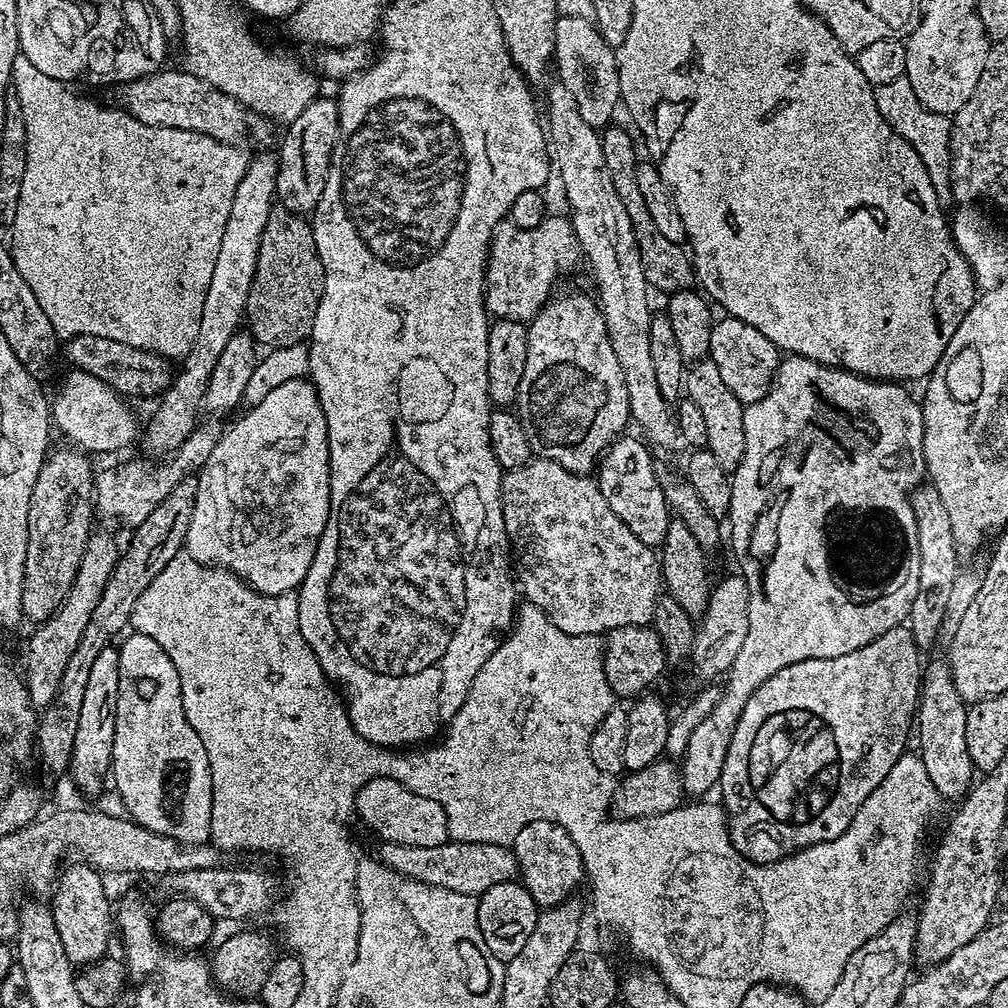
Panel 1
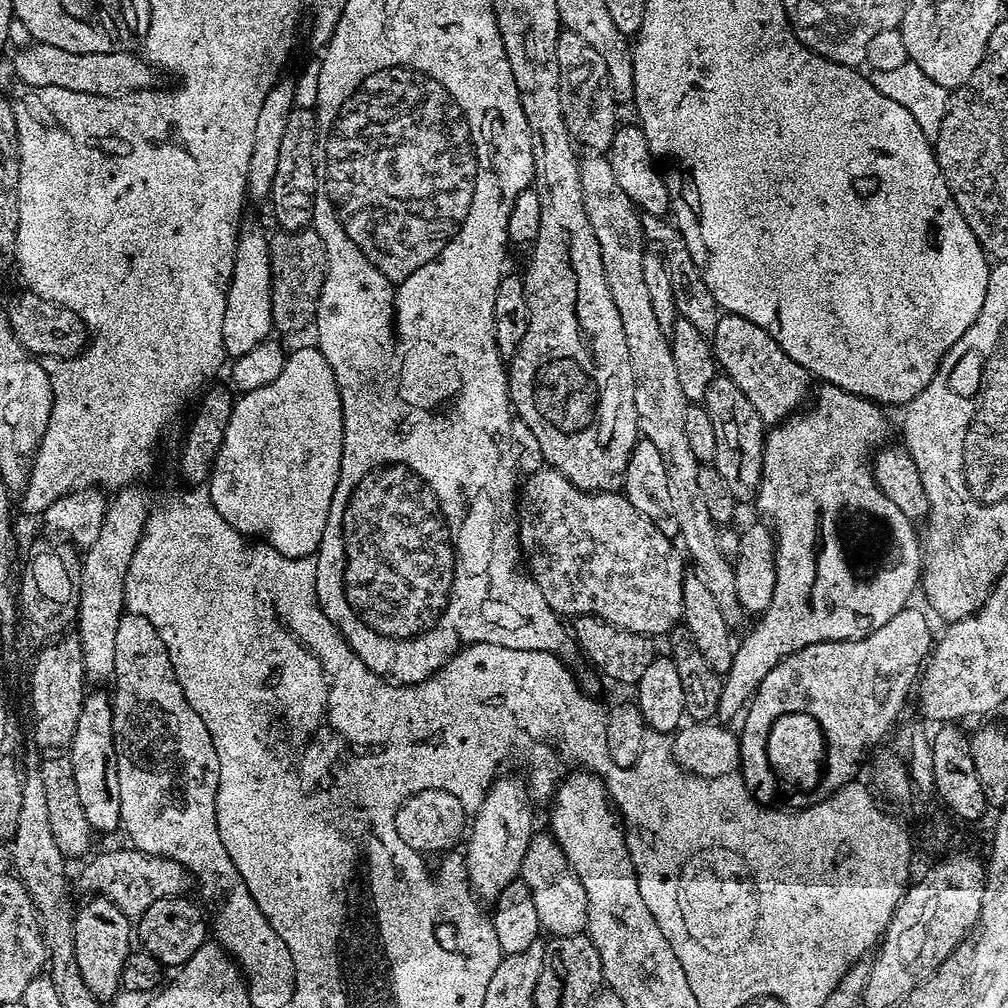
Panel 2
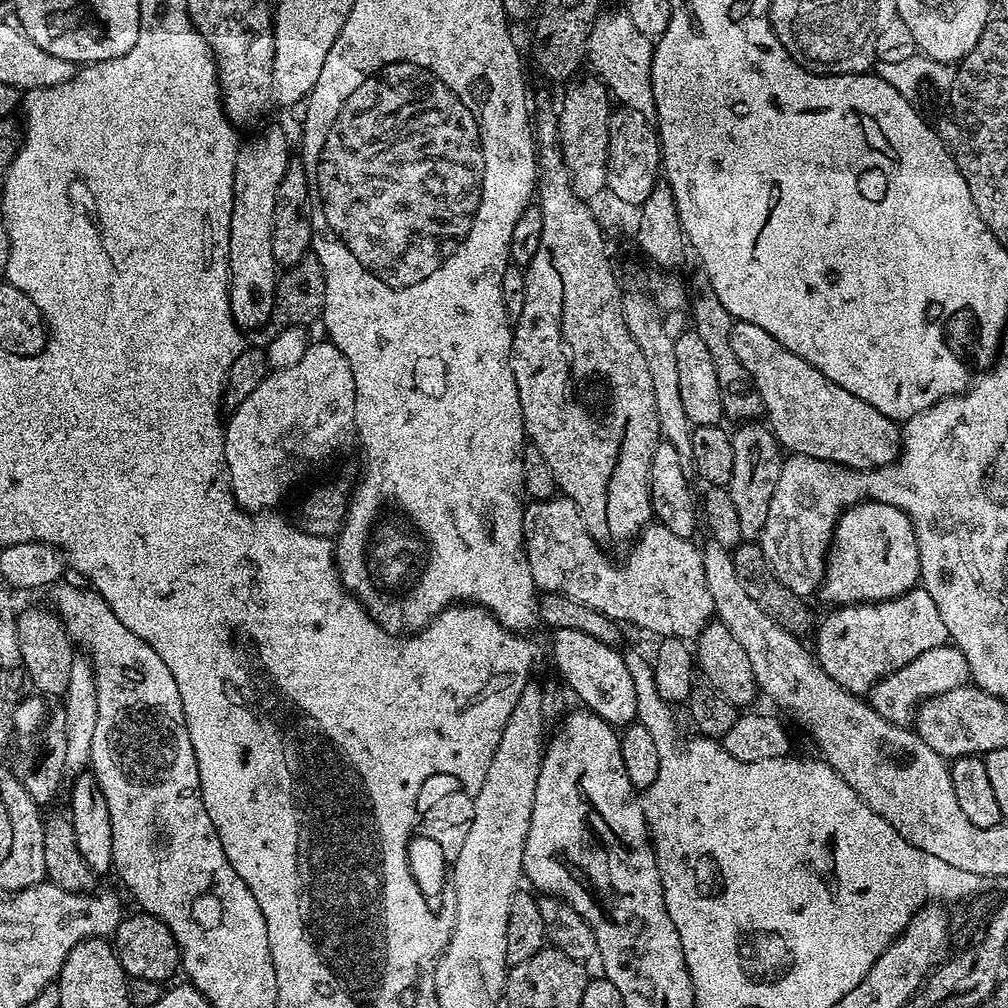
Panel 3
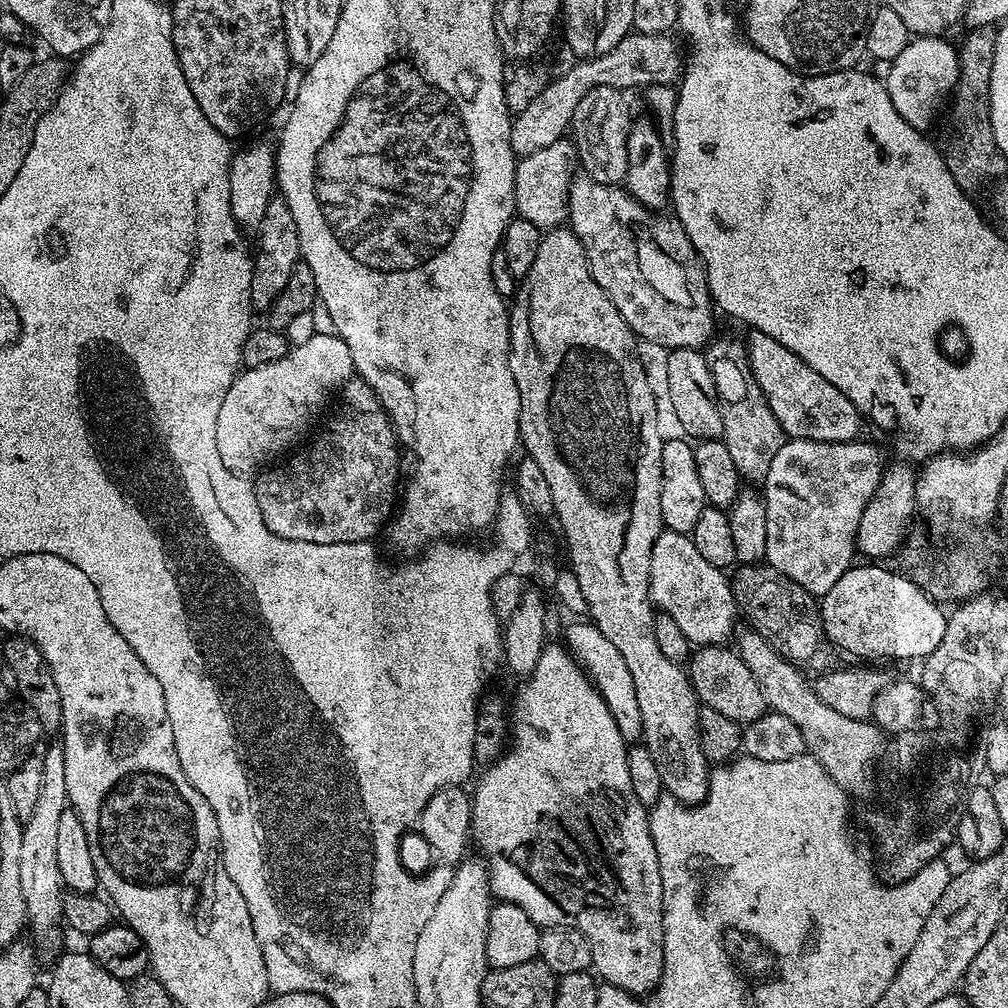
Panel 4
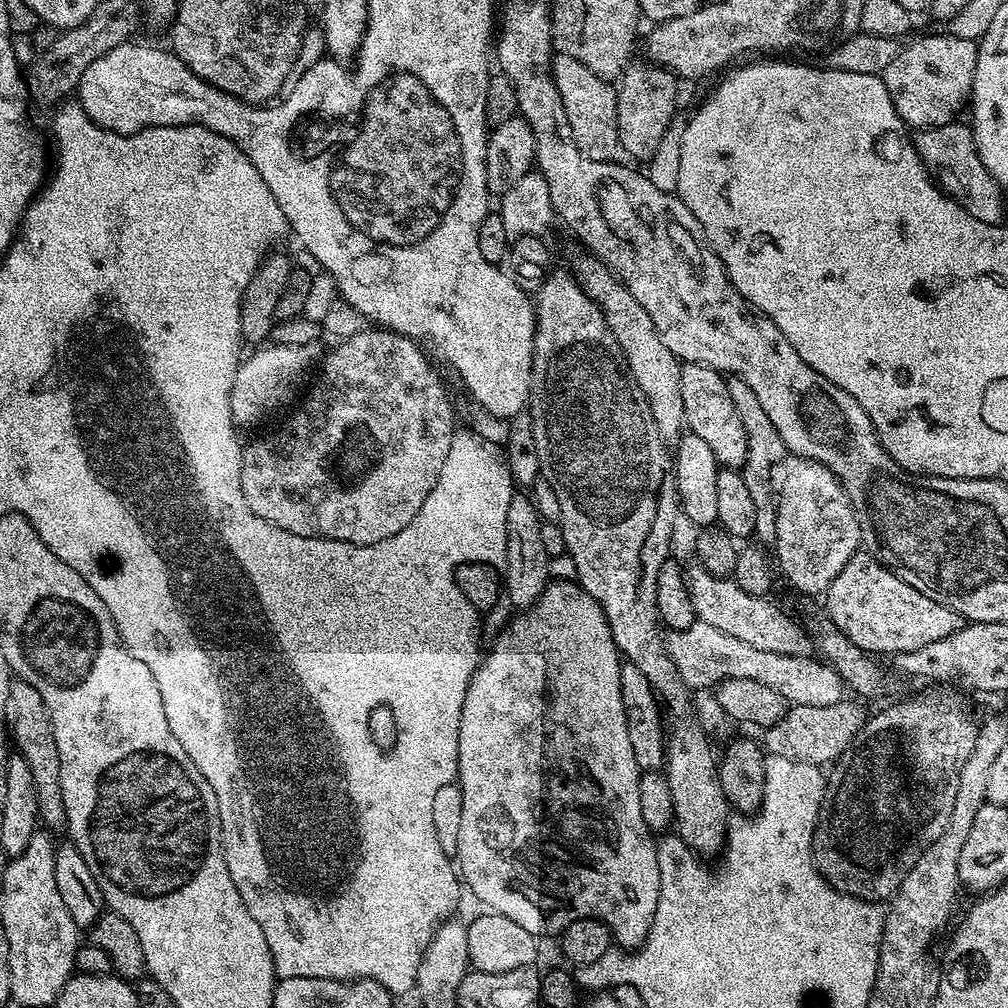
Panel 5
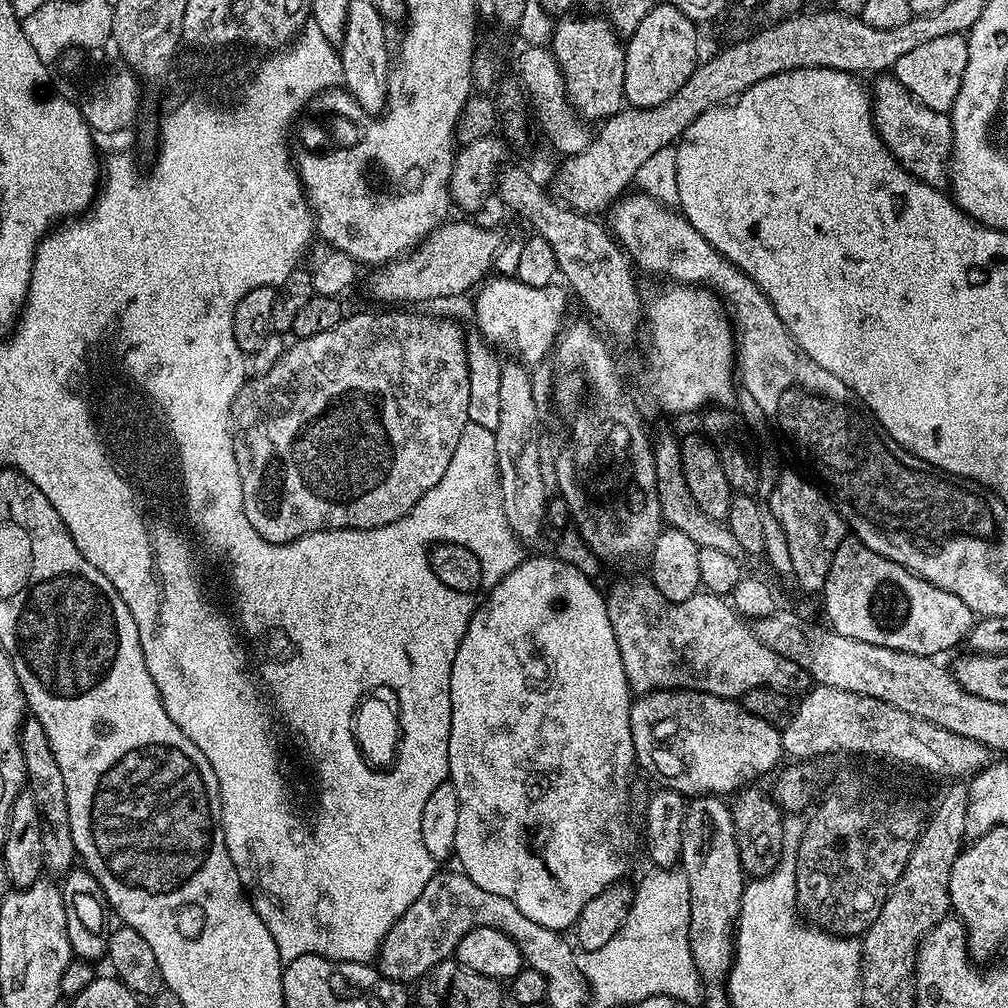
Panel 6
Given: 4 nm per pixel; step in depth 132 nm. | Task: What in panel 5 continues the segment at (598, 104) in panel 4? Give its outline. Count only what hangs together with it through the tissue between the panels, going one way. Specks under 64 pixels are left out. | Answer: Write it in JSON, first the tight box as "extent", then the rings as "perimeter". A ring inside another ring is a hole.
{"extent":[552,52,620,160],"perimeter":[[[556,52],[552,57],[552,77],[554,86],[558,86],[558,95],[562,98],[562,106],[566,110],[566,119],[570,122],[572,140],[591,160],[612,160],[618,152],[620,131],[616,121],[616,88],[609,81],[603,80],[590,66],[582,66],[578,58],[570,58],[570,54]]]}

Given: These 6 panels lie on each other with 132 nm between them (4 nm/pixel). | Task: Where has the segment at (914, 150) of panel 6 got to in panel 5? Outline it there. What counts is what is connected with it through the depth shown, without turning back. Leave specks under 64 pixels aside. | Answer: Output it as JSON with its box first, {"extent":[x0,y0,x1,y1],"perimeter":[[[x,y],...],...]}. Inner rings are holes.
{"extent":[914,123,1006,223],"perimeter":[[[960,123],[919,129],[914,136],[916,153],[920,155],[920,161],[927,168],[928,175],[953,200],[958,201],[970,214],[974,214],[978,222],[1001,223],[1005,219],[1003,216],[1006,193],[998,186],[998,182],[994,182],[990,170],[986,170],[976,149],[971,127],[967,123]]]}

